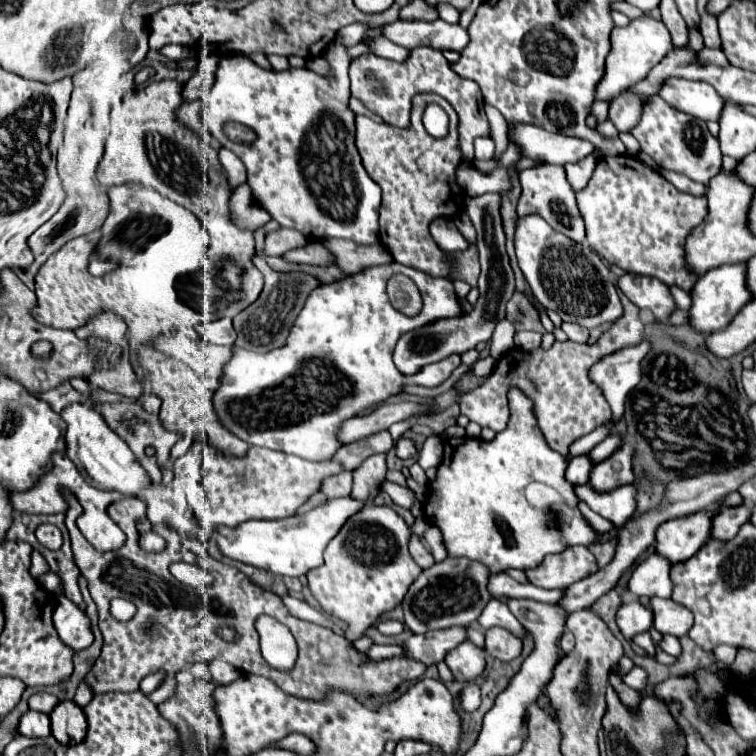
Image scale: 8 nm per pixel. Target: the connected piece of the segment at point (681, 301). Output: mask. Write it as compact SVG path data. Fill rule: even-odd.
M671 286L671 294L673 294L673 298L675 298L675 302L677 302L677 306L681 308L681 310L689 310L689 292L685 292L685 290L681 290L681 288L677 288L677 286Z

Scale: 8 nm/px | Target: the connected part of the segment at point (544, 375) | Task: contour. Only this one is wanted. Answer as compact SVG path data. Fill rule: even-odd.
M621 294L621 302L625 306L625 314L613 324L611 330L607 330L591 346L567 340L567 342L555 342L549 350L535 348L527 352L517 346L511 348L503 358L495 362L493 372L485 378L481 386L459 398L461 414L467 416L471 422L477 422L479 426L491 428L496 433L501 432L505 430L509 420L506 406L507 392L511 386L521 388L534 403L535 416L547 444L559 454L567 456L569 446L577 438L593 432L597 426L611 420L611 410L607 406L607 400L599 390L599 386L591 382L589 368L601 358L605 358L607 354L613 354L625 346L633 346L639 342L639 338L643 338L643 322L639 318L639 310L633 310L633 304L623 294ZM509 354L515 354L515 358L509 360Z

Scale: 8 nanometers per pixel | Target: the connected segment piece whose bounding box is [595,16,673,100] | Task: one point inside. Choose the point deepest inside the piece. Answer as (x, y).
(634, 49)

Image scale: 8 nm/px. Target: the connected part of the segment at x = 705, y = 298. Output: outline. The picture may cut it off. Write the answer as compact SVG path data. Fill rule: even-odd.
M737 262L735 266L727 264L727 266L715 268L715 270L709 270L707 274L703 274L699 278L695 288L691 290L693 306L689 312L691 312L691 326L693 328L697 328L699 332L705 332L705 334L711 334L711 332L723 330L731 324L731 320L743 308L743 304L747 304L753 298L753 294L747 290L745 270L747 270L747 264Z

